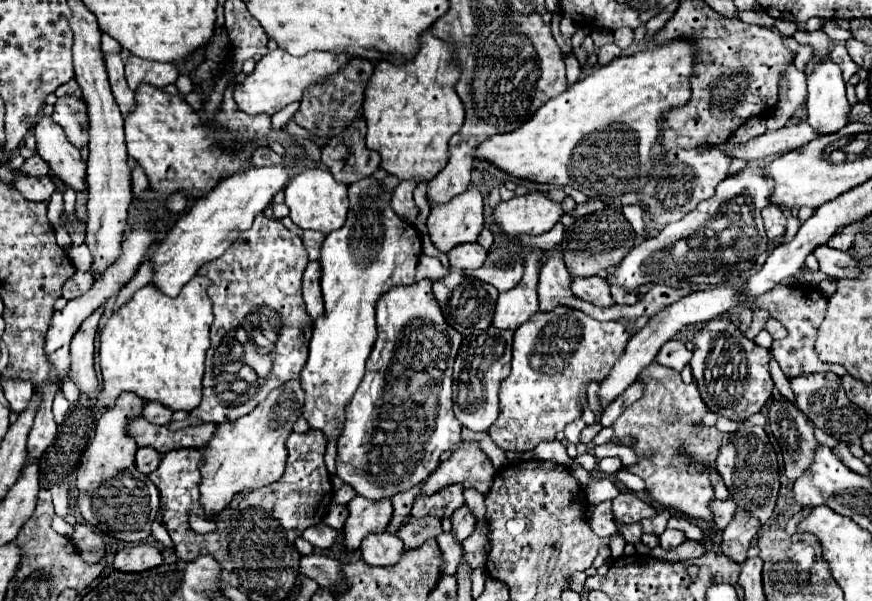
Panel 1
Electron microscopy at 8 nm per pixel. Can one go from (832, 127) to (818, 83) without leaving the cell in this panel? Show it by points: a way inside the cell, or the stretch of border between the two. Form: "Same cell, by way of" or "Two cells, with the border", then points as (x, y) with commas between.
Same cell, by way of (830, 119), (825, 95)

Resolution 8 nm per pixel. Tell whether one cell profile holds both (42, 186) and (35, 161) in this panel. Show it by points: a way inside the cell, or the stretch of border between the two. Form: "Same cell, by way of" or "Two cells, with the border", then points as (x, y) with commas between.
Two cells, with the border (20, 171), (23, 175), (30, 176), (30, 178), (37, 178), (45, 175), (50, 175)

